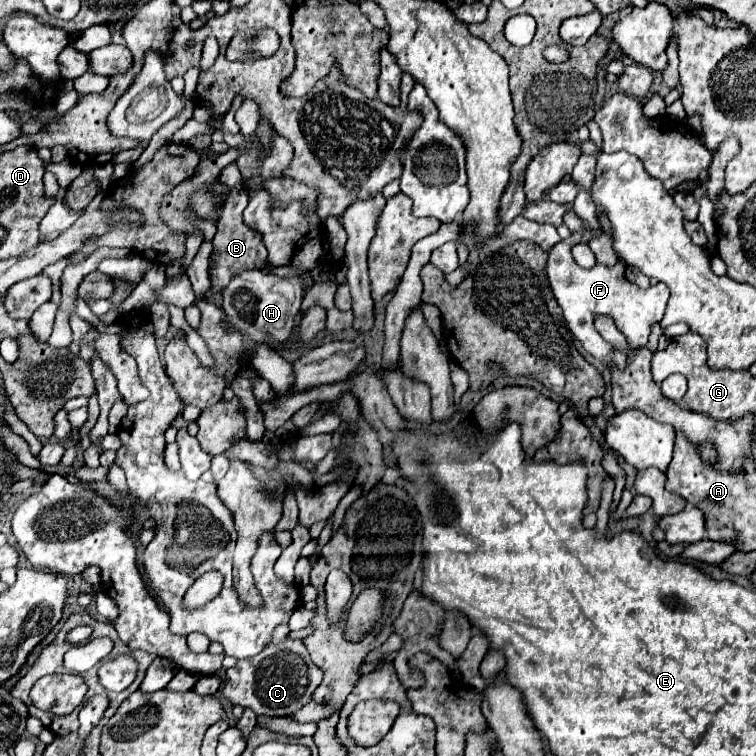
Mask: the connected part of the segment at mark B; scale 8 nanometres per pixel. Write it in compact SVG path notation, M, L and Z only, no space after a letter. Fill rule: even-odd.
M239 184L233 188L227 206L223 208L225 216L221 216L219 224L217 224L217 234L213 238L213 254L211 260L215 262L215 266L209 268L209 282L211 282L211 290L213 292L221 292L233 274L239 274L241 270L247 268L263 268L267 262L267 250L263 246L263 236L257 230L251 230L243 224L243 210L247 206L247 192L245 188Z

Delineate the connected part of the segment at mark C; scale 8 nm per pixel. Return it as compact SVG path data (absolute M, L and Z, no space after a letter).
M279 624L273 630L273 640L253 658L239 660L233 668L227 670L223 682L223 696L231 704L241 704L251 708L257 716L291 716L295 710L305 706L311 700L313 690L321 684L321 668L313 664L309 652L303 648L301 640L289 640L289 626Z

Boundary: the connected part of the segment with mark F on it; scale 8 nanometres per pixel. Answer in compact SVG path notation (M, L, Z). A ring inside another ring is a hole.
M571 234L567 240L561 240L559 244L555 244L549 250L549 260L547 260L549 284L553 288L553 294L555 294L557 302L559 302L559 306L563 308L569 330L583 344L583 348L589 354L593 354L599 362L603 362L605 366L607 364L617 364L619 368L623 368L625 366L625 354L615 352L613 348L609 348L609 344L595 330L593 318L597 314L611 316L615 320L615 326L629 340L631 348L639 348L639 346L647 344L651 324L659 322L663 318L671 292L669 292L667 284L659 284L655 288L641 290L633 282L627 282L625 280L625 266L627 264L623 260L619 260L619 264L615 264L613 268L597 264L591 270L585 270L585 268L577 266L573 256L571 256L571 246L579 244L579 242L585 242L585 240L589 240L587 234L583 234L583 236L581 234Z

